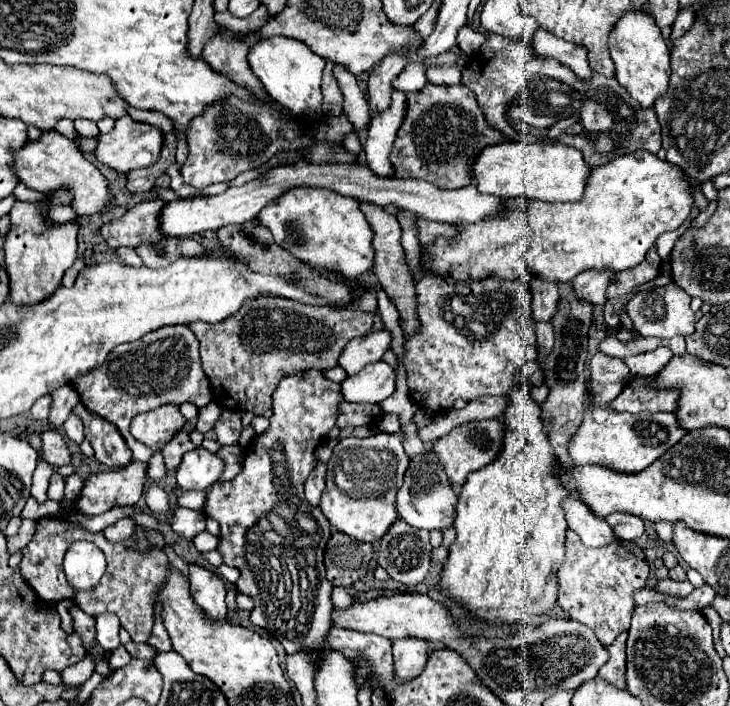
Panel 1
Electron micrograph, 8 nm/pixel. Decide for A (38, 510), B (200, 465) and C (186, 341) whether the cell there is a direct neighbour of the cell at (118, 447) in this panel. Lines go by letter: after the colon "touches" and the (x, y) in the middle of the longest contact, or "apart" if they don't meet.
A: apart
B: apart
C: touches (112, 423)

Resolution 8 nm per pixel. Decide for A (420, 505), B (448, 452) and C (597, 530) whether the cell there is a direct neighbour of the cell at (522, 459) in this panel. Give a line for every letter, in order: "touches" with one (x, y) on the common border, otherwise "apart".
A: touches (454, 511)
B: touches (496, 454)
C: touches (563, 510)

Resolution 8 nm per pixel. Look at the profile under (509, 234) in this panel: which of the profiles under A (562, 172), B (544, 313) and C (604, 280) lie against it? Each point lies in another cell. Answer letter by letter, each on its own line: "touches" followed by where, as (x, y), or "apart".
A: touches (557, 202)
B: touches (542, 279)
C: touches (593, 268)

